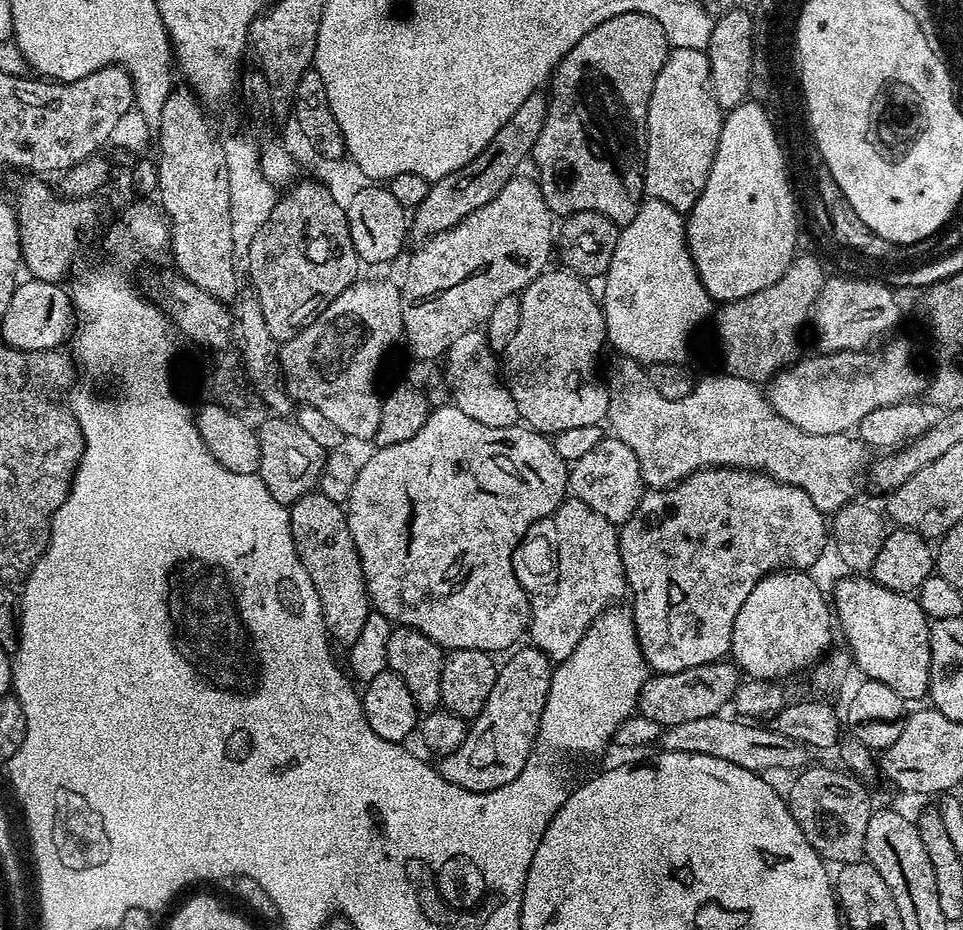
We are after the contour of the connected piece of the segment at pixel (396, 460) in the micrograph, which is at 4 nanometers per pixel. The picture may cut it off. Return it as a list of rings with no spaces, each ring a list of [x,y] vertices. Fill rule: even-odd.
[[[454,406],[447,407],[433,407],[426,418],[426,426],[422,426],[422,430],[414,434],[414,438],[406,438],[406,442],[398,442],[394,446],[376,448],[373,456],[360,464],[358,482],[354,482],[354,491],[350,493],[346,505],[350,534],[354,538],[354,546],[362,562],[364,585],[368,591],[371,607],[375,611],[377,608],[386,619],[393,620],[391,622],[393,625],[418,630],[445,650],[461,648],[482,650],[489,654],[504,651],[507,653],[523,641],[520,639],[525,639],[528,621],[532,619],[532,607],[528,604],[528,595],[514,574],[512,561],[514,550],[522,542],[526,530],[530,530],[534,522],[546,518],[569,495],[570,464],[560,457],[558,450],[554,450],[551,439],[543,432],[536,432],[527,426],[515,428],[482,426],[482,422],[474,422],[474,418],[462,414],[462,410]]]

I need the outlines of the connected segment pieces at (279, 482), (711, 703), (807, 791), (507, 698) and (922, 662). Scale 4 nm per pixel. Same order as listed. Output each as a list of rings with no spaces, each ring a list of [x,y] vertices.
[[[272,414],[267,418],[269,420],[261,419],[258,424],[258,475],[266,490],[270,490],[270,494],[274,494],[274,498],[278,498],[280,504],[291,506],[298,498],[302,498],[319,485],[326,450],[318,446],[318,442],[314,442],[314,438],[310,438],[310,434],[306,434],[306,430],[302,430],[302,426],[298,426],[295,419],[285,418],[280,414]]]
[[[727,659],[717,660],[715,664],[706,666],[694,666],[690,670],[678,670],[678,674],[661,672],[649,675],[640,691],[639,715],[650,718],[650,722],[658,722],[661,729],[679,726],[694,718],[710,718],[729,707],[741,679],[735,663]]]
[[[805,767],[795,775],[792,792],[786,800],[791,816],[825,863],[836,863],[836,866],[857,863],[864,856],[866,827],[869,826],[874,803],[857,777],[841,769],[812,767]]]
[[[531,646],[517,647],[508,658],[505,664],[499,665],[494,690],[490,690],[486,706],[482,706],[476,719],[471,721],[468,737],[462,746],[454,750],[454,754],[446,754],[438,760],[440,773],[446,782],[454,782],[454,786],[462,786],[471,792],[498,790],[514,782],[536,747],[554,664],[546,654]]]
[[[848,574],[845,580],[836,584],[836,600],[834,596],[834,620],[844,631],[847,651],[850,653],[855,667],[864,671],[863,675],[870,680],[886,682],[894,694],[898,694],[906,702],[920,700],[929,695],[928,679],[931,676],[931,646],[928,637],[930,621],[920,609],[919,603],[911,595],[895,592],[882,586],[877,580],[864,574]]]

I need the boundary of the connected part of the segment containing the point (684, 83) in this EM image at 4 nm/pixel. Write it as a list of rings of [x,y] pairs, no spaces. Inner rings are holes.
[[[672,48],[662,70],[658,70],[658,79],[654,81],[654,94],[650,94],[648,145],[644,159],[645,197],[666,202],[682,214],[691,212],[694,202],[698,202],[706,186],[706,178],[710,178],[710,166],[714,166],[714,154],[718,150],[718,138],[722,134],[724,117],[725,113],[712,96],[707,51],[703,48],[698,50]]]

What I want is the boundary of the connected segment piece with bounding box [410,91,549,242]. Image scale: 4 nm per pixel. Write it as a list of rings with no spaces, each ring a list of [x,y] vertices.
[[[543,91],[530,94],[518,110],[514,110],[514,118],[506,121],[506,126],[490,138],[490,146],[474,158],[474,162],[467,164],[462,170],[454,174],[446,174],[446,178],[435,181],[429,187],[425,200],[415,208],[410,216],[410,236],[413,241],[423,242],[430,236],[436,236],[439,232],[450,230],[450,226],[458,226],[462,218],[474,214],[490,198],[497,196],[510,182],[513,176],[521,171],[520,163],[526,161],[532,155],[532,147],[538,142],[538,134],[542,134],[542,126],[546,122],[549,97]]]

